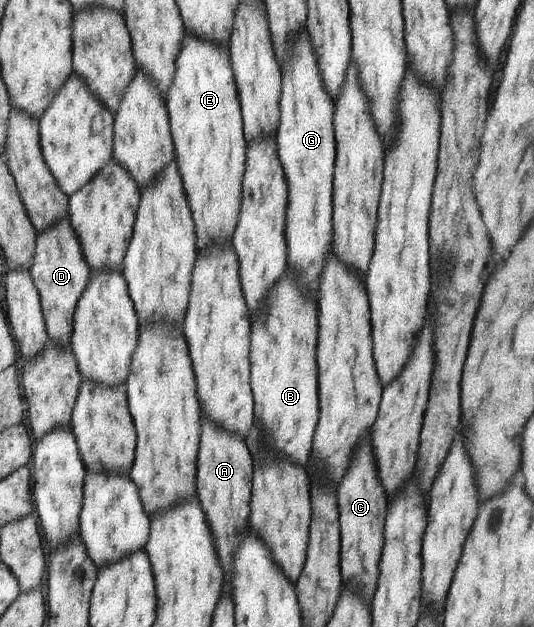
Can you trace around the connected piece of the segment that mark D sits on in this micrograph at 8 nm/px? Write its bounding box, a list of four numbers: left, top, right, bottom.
[30,217,93,348]

